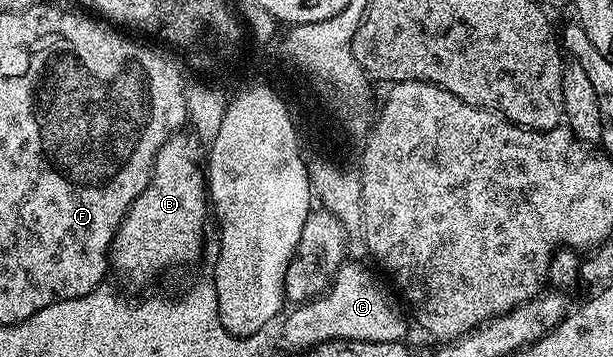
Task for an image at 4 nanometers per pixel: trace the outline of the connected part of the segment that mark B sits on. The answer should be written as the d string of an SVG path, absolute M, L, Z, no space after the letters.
M175 133L156 153L152 177L144 193L132 201L116 237L110 242L110 267L113 274L115 271L119 281L130 287L142 287L173 267L186 267L196 262L202 255L202 242L206 239L206 211L208 215L208 184L203 168L194 160L194 151L190 148L186 133Z

